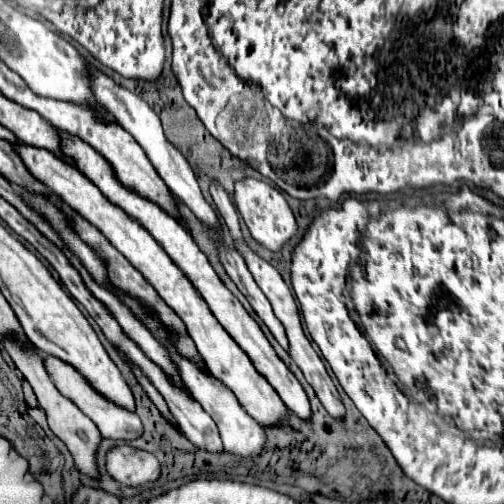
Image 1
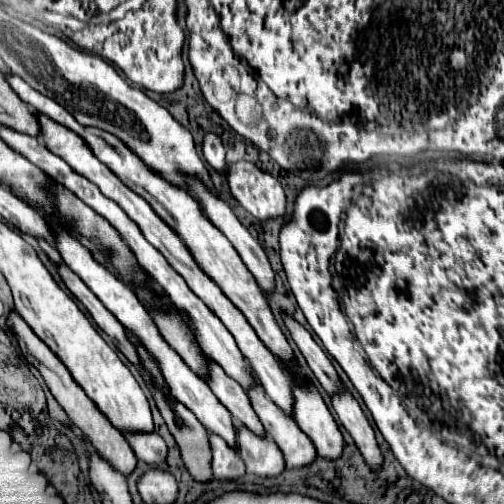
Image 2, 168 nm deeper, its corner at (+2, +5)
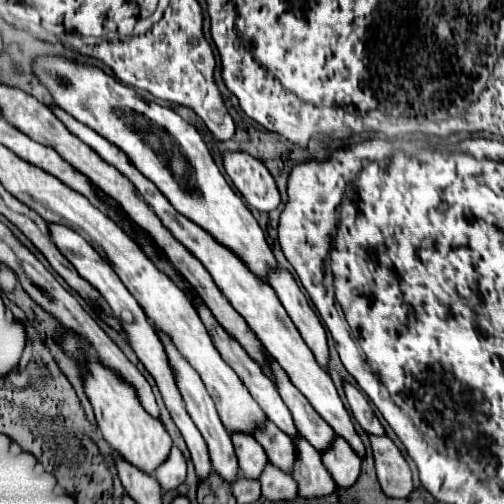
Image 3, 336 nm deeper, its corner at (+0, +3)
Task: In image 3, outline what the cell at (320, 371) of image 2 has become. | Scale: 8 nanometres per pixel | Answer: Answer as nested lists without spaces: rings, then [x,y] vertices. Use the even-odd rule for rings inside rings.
[[[345,383],[345,395],[349,401],[349,409],[351,409],[353,417],[359,421],[359,425],[369,435],[385,435],[385,429],[383,429],[379,417],[373,413],[373,409],[371,409],[369,401],[363,397],[363,393],[357,387]]]

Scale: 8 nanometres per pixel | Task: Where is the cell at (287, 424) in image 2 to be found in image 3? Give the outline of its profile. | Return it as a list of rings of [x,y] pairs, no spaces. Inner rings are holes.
[[[293,439],[297,447],[297,463],[293,471],[293,479],[299,485],[299,495],[305,499],[311,497],[327,497],[331,495],[337,485],[327,473],[325,465],[321,463],[321,453],[309,443],[301,439]]]

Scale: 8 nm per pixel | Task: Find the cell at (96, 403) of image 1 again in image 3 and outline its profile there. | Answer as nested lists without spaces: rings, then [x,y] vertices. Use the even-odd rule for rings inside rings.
[[[173,447],[169,459],[155,471],[155,479],[161,483],[165,491],[175,491],[187,477],[187,465],[183,453]]]

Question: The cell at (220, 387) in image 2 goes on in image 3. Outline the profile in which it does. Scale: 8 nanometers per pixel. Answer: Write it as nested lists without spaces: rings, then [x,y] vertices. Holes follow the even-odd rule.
[[[269,421],[269,425],[263,425],[263,429],[255,433],[255,439],[261,443],[269,461],[275,467],[279,467],[285,473],[293,471],[297,461],[297,449],[289,435],[285,435],[281,429],[277,429],[277,425]]]

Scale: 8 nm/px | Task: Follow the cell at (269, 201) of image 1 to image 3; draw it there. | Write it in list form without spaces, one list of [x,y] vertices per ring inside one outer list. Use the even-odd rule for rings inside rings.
[[[225,151],[223,167],[247,205],[259,211],[273,211],[281,203],[279,189],[265,163],[245,151]]]

